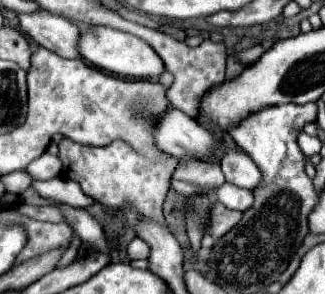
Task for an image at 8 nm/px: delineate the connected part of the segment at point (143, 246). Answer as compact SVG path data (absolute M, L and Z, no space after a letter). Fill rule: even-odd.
M135 237L129 243L129 247L127 247L129 259L147 259L149 257L149 251L151 251L151 247L143 239L139 239L139 237Z

